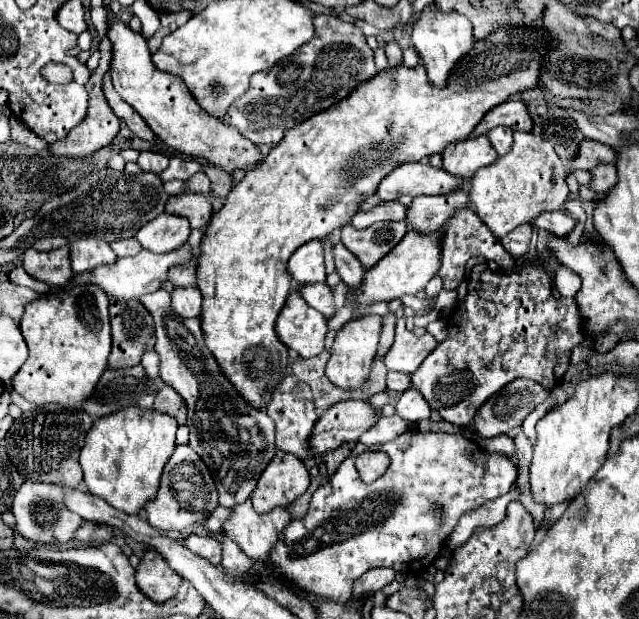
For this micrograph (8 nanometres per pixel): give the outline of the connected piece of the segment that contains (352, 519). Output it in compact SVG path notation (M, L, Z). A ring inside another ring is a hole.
M414 428L386 444L366 446L358 442L336 474L314 492L308 514L286 526L272 562L304 592L346 602L352 598L354 580L370 568L388 566L404 574L426 570L440 554L458 518L510 492L516 480L518 468L508 456L490 454L462 434L420 432ZM366 450L382 450L392 460L386 474L372 484L362 482L354 466L356 456ZM382 494L390 494L396 502L384 520Z

